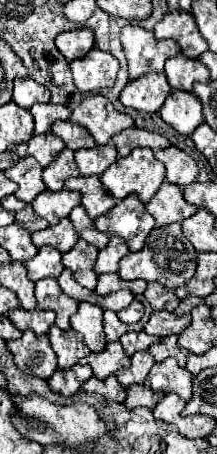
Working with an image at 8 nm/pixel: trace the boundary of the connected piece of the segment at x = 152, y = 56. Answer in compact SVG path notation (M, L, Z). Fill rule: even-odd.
M126 25L120 33L120 41L128 59L130 79L138 79L144 73L162 73L168 57L180 53L174 39L156 39L152 31L140 25Z

